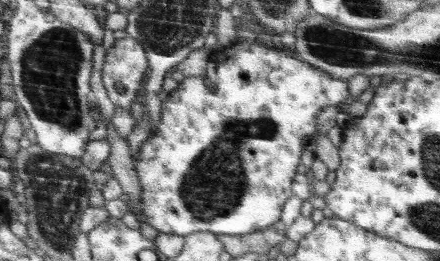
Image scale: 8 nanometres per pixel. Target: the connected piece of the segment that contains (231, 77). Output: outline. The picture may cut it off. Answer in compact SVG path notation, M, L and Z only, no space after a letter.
M238 39L238 43L232 51L229 51L229 55L223 62L210 61L206 66L205 75L185 77L174 91L162 99L161 118L156 133L141 145L134 160L134 169L141 185L141 205L145 211L141 216L141 223L155 227L159 233L179 235L183 238L203 231L217 236L249 235L251 232L261 231L276 224L285 200L291 196L291 184L294 184L293 176L301 162L299 156L303 152L303 146L307 144L307 138L315 132L317 114L326 106L337 105L337 102L345 100L347 96L349 96L347 80L335 78L315 65L301 62L301 59L291 58L291 55L285 54L285 50L273 52L271 48L265 47L264 43L251 43L245 39Z

